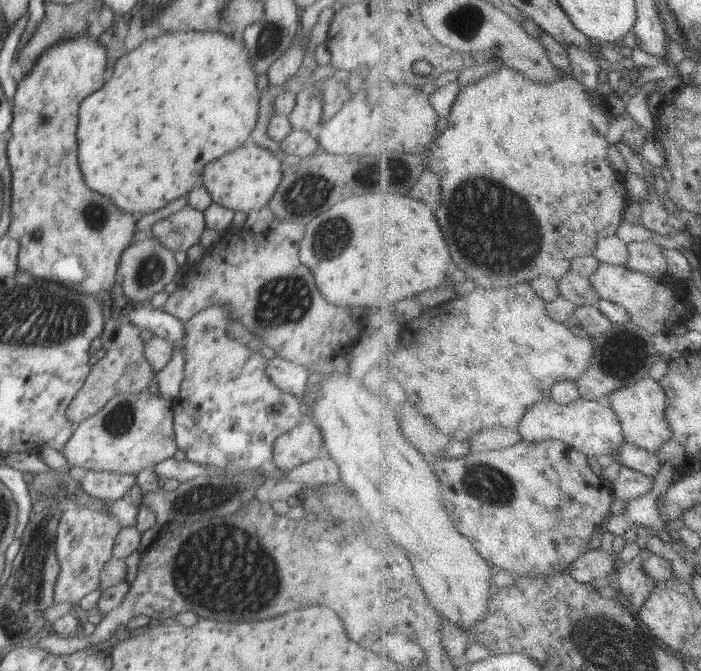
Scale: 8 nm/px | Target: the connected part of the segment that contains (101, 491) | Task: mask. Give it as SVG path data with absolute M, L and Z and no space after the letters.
M85 470L76 491L88 493L91 497L104 502L116 501L127 497L135 484L136 476L116 472Z

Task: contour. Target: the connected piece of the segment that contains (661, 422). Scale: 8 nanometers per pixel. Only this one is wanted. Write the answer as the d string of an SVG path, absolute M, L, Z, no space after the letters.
M648 378L634 384L634 386L614 392L609 398L612 402L612 408L618 412L618 417L624 424L624 432L626 432L628 442L632 442L640 448L646 448L650 452L658 453L672 440L674 430L668 420L669 393L660 382L654 378Z

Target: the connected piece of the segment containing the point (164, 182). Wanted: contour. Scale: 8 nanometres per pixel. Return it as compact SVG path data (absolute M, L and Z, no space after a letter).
M184 31L167 32L164 36L158 36L152 40L145 40L132 52L124 54L116 62L112 78L88 96L82 102L80 108L80 124L78 124L78 154L80 154L80 168L84 174L84 180L90 190L96 190L104 196L108 196L118 208L124 212L134 212L133 215L139 218L145 214L151 214L156 210L164 208L168 203L179 199L181 196L190 194L196 186L196 180L201 180L202 168L218 158L233 152L236 148L245 145L250 141L251 133L254 131L257 119L259 118L259 98L261 96L257 86L258 75L254 72L250 58L248 58L248 48L244 46L239 35L228 36L222 31Z

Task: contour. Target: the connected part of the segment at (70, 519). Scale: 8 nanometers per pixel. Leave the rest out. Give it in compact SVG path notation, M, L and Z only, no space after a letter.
M77 504L62 513L56 528L56 555L60 574L54 584L53 604L79 604L95 589L101 588L101 572L113 558L113 547L121 524L106 510L97 512Z

